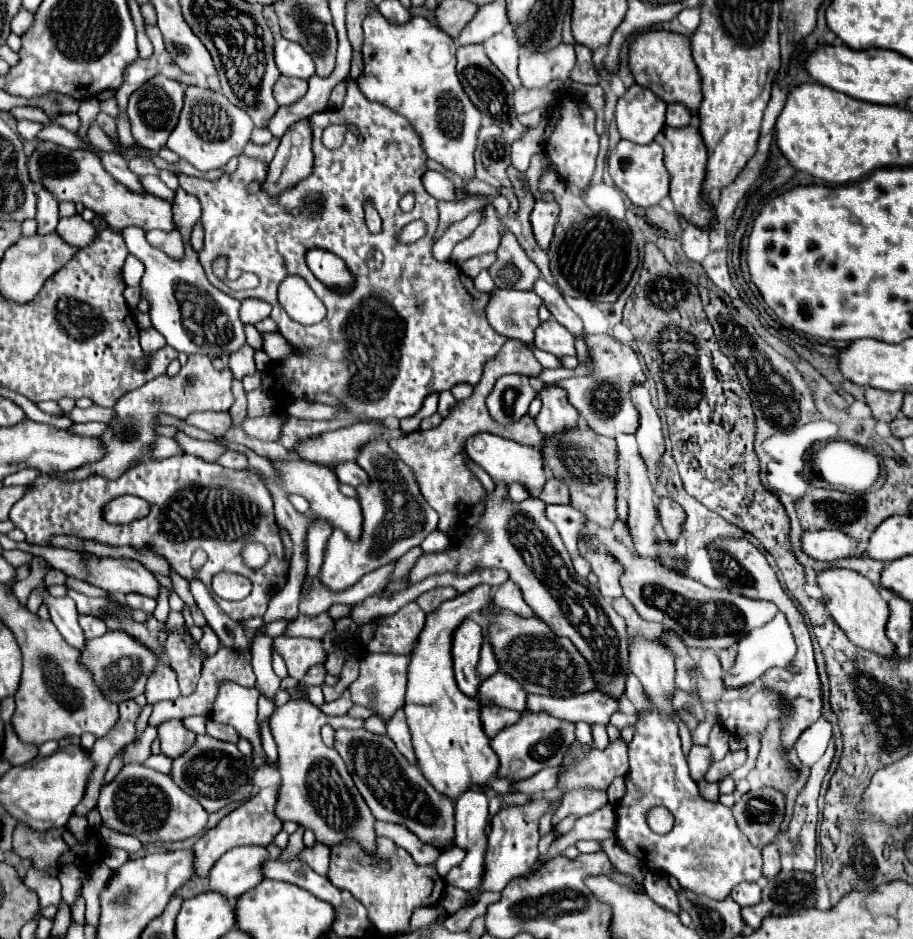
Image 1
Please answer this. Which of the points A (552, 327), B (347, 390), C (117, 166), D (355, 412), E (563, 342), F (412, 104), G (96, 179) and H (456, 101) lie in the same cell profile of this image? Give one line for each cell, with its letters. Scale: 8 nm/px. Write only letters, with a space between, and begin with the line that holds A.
A E
B D
C
F H
G

